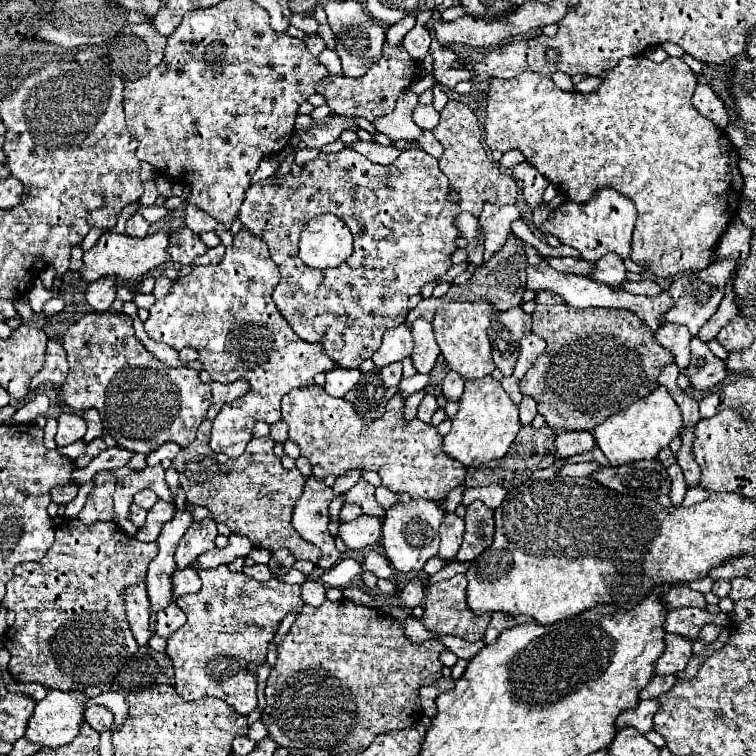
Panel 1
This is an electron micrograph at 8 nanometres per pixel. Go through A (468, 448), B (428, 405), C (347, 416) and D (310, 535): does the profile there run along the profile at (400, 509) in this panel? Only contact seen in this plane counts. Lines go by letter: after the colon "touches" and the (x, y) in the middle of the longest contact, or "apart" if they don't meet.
A: apart
B: apart
C: touches (426, 499)
D: apart

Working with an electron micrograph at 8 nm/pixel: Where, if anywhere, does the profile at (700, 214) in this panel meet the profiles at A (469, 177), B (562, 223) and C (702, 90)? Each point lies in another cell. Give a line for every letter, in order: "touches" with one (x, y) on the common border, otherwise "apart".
A: touches (484, 139)
B: touches (621, 194)
C: touches (701, 113)

